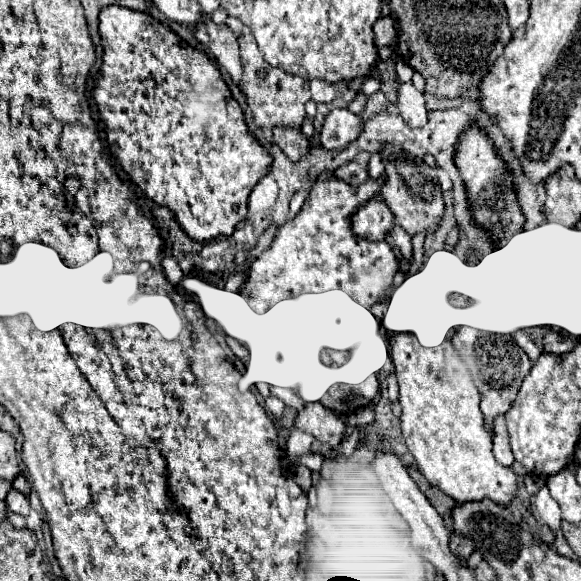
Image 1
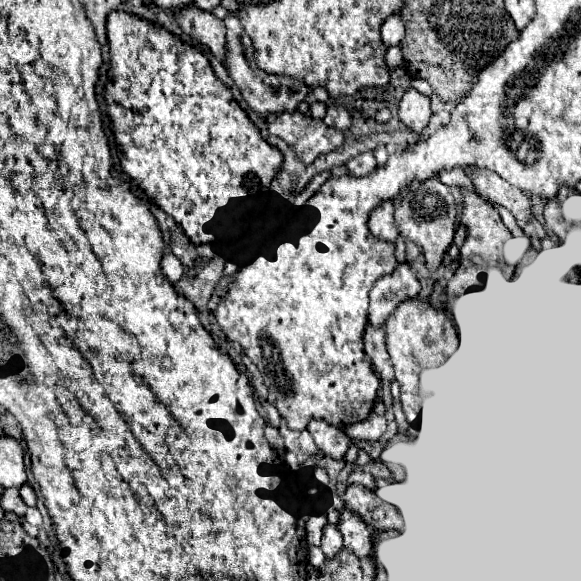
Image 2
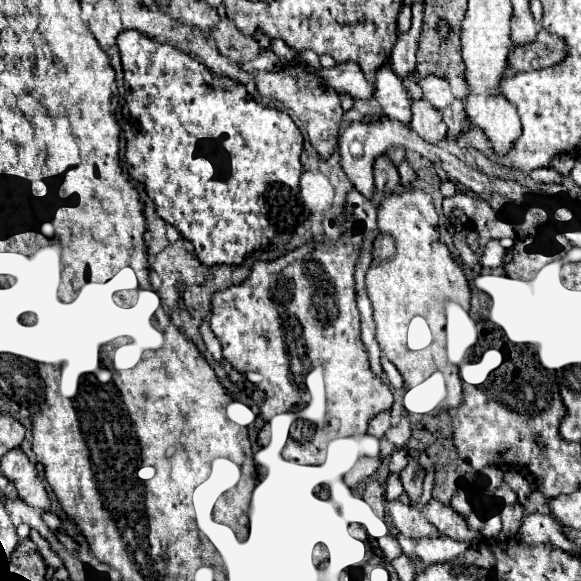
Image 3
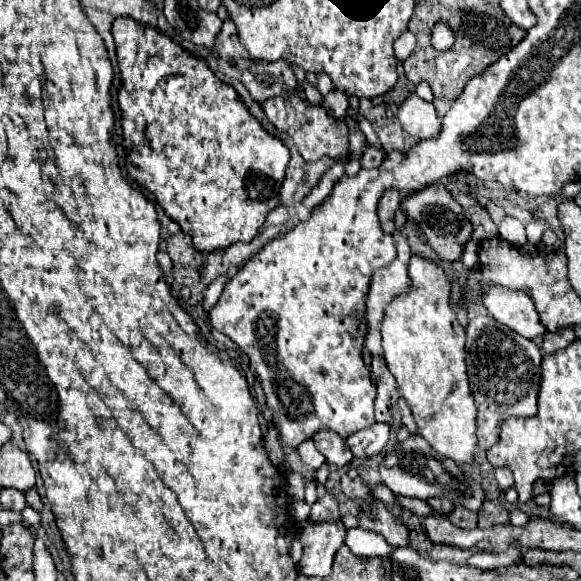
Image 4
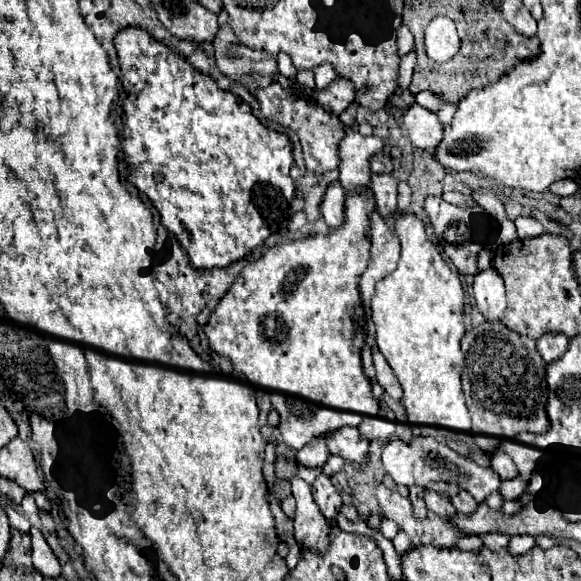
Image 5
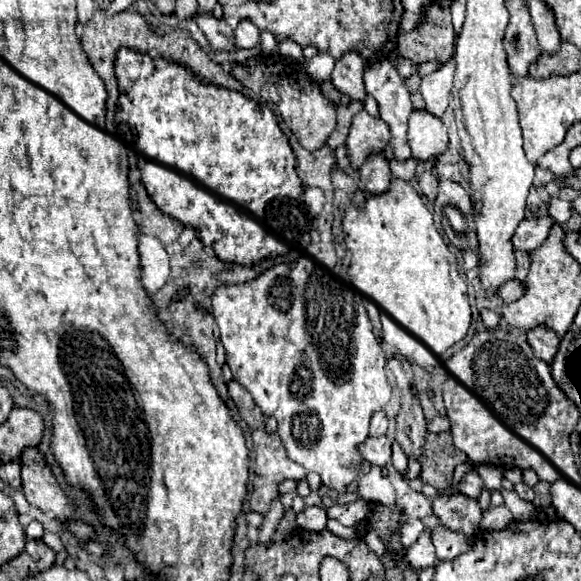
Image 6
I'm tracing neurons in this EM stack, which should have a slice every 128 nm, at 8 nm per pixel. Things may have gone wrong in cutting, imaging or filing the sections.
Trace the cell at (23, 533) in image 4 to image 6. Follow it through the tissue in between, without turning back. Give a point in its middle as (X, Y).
(36, 559)

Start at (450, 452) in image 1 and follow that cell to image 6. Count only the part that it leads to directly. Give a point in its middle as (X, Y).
(414, 307)

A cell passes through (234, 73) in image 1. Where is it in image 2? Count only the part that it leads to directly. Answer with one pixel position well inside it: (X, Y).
(202, 25)

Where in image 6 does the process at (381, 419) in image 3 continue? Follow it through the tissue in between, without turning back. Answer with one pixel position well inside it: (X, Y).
(379, 421)

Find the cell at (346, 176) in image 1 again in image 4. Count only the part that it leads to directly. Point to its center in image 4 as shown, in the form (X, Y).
(372, 157)

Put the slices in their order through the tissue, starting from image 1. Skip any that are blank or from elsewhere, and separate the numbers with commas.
1, 2, 4, 5, 3, 6

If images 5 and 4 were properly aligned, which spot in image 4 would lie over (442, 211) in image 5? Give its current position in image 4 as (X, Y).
(443, 206)

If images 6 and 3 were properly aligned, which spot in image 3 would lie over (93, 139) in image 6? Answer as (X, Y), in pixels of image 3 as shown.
(87, 147)

